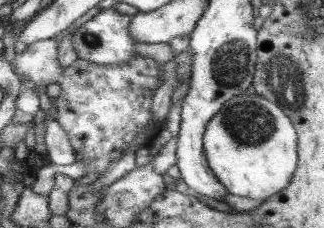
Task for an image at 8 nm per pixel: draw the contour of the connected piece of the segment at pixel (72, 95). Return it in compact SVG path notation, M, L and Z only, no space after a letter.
M138 55L125 63L117 65L95 65L85 59L77 58L63 69L59 77L59 96L56 99L57 123L66 133L73 148L75 159L82 161L87 173L105 171L107 164L115 159L133 141L137 133L143 131L150 123L150 111L153 93L159 86L158 64L153 59Z

